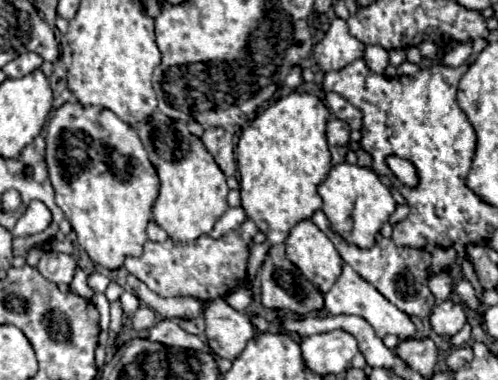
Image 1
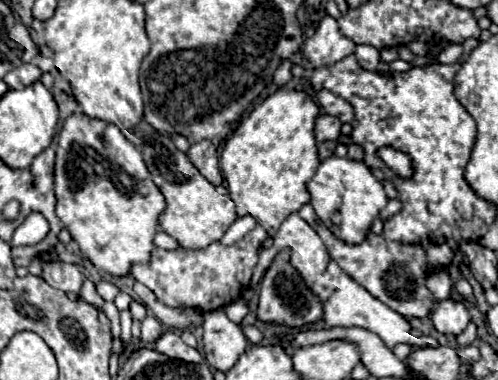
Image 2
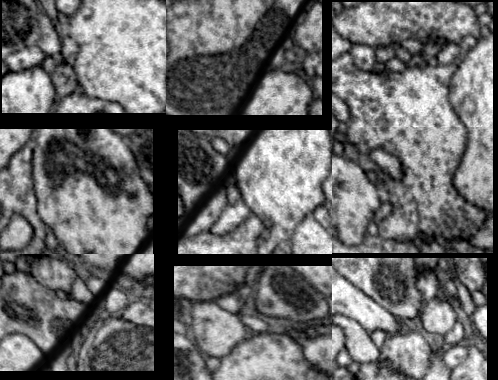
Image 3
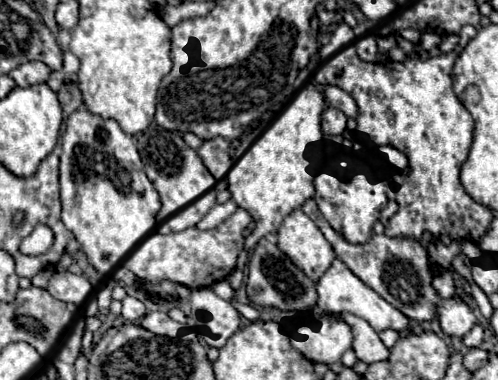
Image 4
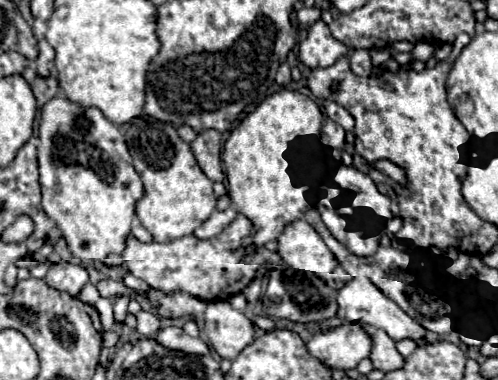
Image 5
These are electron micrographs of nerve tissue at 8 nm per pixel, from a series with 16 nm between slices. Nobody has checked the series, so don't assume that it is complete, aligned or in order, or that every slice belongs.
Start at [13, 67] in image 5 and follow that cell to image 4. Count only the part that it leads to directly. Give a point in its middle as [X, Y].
[35, 73]

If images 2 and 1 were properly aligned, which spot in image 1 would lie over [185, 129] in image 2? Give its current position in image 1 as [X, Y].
[200, 117]

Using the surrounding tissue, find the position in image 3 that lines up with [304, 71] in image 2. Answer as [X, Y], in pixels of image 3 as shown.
[296, 57]

